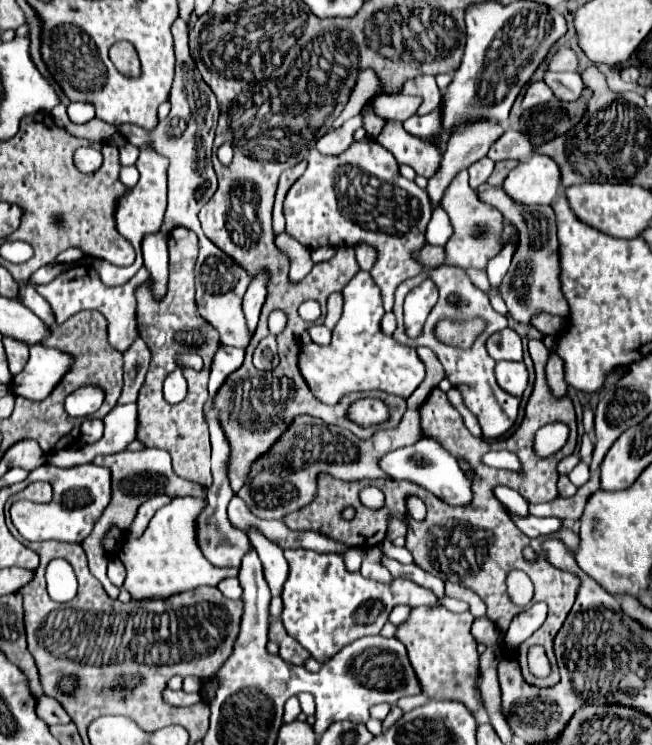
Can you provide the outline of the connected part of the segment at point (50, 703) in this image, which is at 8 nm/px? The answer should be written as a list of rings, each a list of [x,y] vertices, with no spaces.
[[[51,698],[37,700],[37,716],[41,716],[45,724],[69,724],[71,722],[67,712],[61,710],[61,706]]]

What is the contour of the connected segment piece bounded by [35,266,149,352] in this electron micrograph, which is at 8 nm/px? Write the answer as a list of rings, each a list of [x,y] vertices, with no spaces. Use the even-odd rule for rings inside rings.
[[[71,266],[71,268],[65,270],[65,274],[57,276],[53,282],[37,284],[35,290],[51,304],[57,324],[63,324],[67,318],[75,316],[81,310],[97,310],[97,312],[101,312],[109,322],[107,324],[109,344],[115,350],[123,352],[137,338],[137,322],[135,322],[135,304],[137,304],[137,300],[135,300],[135,292],[147,280],[149,280],[149,272],[145,268],[141,268],[125,286],[109,288],[109,286],[103,286],[103,282],[97,278],[97,274],[93,270],[89,270],[87,266]]]

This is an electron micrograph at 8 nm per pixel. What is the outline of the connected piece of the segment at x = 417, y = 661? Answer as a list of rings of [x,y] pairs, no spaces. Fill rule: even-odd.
[[[419,606],[413,608],[409,622],[401,624],[395,636],[405,644],[419,686],[429,698],[457,700],[463,702],[471,712],[479,712],[479,652],[477,640],[471,634],[471,624],[473,616],[469,612],[453,614],[445,606]]]

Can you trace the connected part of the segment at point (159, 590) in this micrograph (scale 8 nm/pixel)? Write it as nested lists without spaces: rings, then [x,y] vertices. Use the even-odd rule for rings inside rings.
[[[175,498],[153,516],[143,536],[137,540],[127,540],[121,546],[119,558],[127,568],[123,588],[135,600],[167,598],[197,586],[217,586],[221,580],[237,576],[239,568],[215,568],[203,558],[195,542],[195,518],[201,506],[205,506],[205,500]]]

